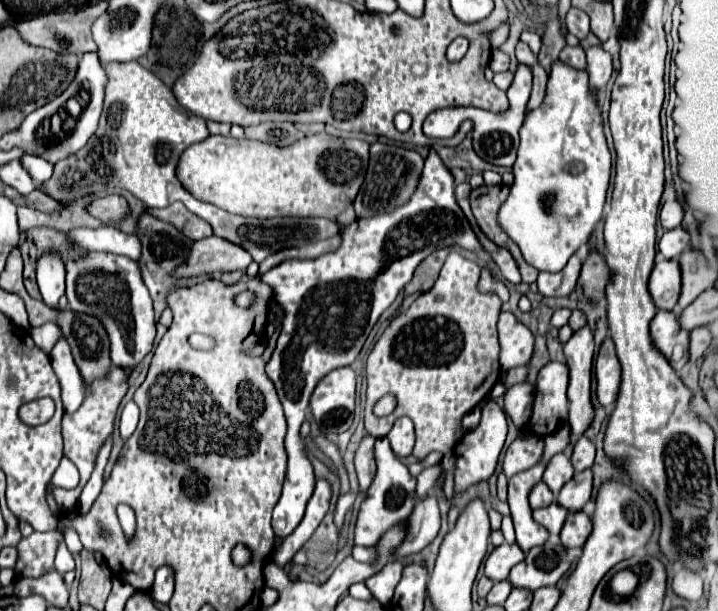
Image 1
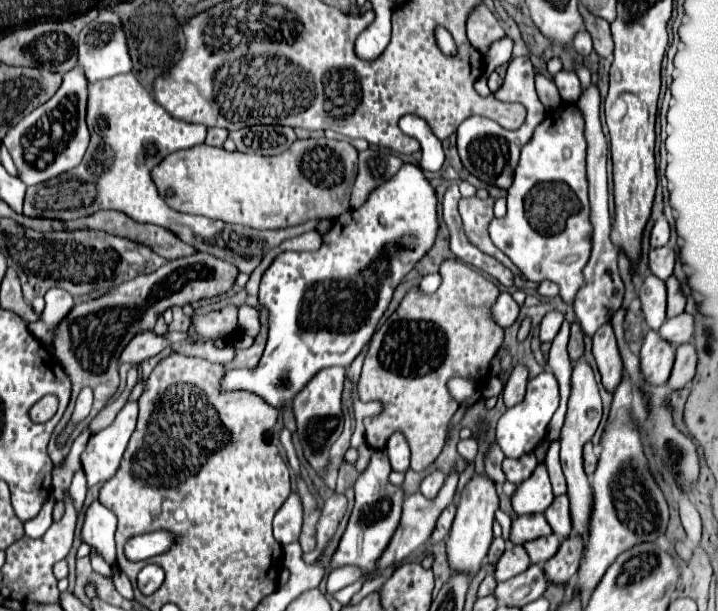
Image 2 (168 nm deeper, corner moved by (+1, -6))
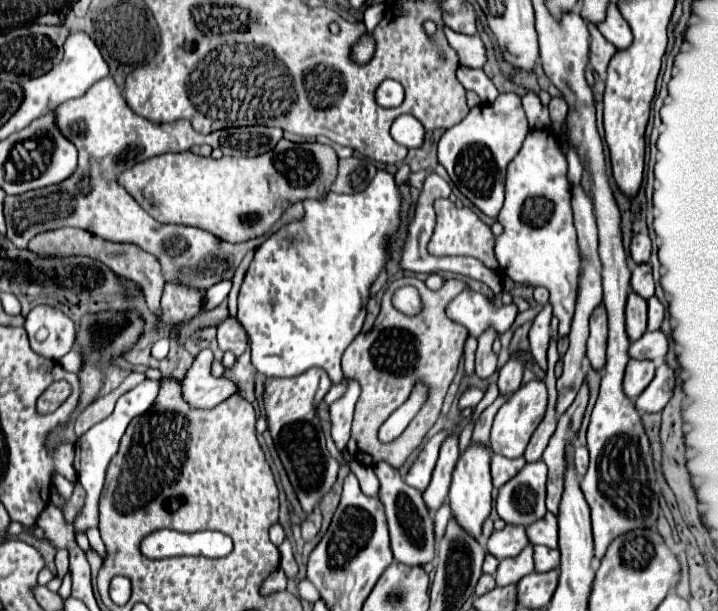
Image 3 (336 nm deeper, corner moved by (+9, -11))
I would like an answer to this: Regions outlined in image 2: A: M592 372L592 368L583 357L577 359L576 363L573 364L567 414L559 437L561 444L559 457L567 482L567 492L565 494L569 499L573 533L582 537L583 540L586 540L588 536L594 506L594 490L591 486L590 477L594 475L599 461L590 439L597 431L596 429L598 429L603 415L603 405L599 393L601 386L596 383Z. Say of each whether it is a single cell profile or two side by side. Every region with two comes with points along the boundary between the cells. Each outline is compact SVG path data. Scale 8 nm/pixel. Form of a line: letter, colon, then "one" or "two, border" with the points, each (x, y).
A: two, border (589, 440), (582, 449), (582, 467), (589, 477)

